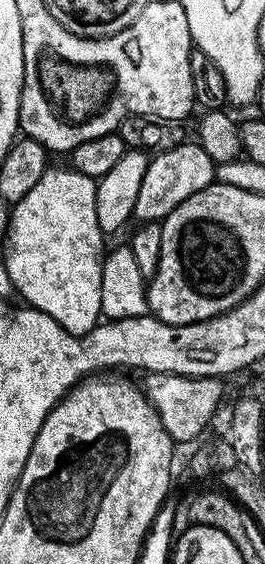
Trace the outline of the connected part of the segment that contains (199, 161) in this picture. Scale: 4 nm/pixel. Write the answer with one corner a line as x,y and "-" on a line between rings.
187,142
167,152
157,153
147,163
140,194
136,194
133,219
143,224
153,220
161,222
168,214
172,214
172,210
176,210
176,206
180,206
180,202
192,198
192,194
204,190
215,180
215,162
208,158
202,145
197,142

